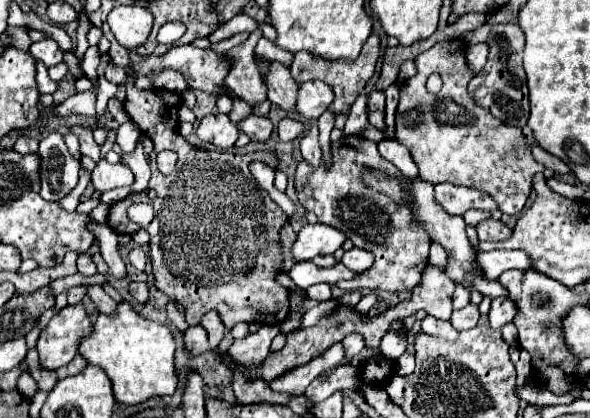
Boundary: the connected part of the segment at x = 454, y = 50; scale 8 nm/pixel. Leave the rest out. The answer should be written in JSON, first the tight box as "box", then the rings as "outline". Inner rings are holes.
{"box":[395,39,545,215],"outline":[[[453,39],[435,43],[417,55],[417,73],[401,85],[401,99],[395,113],[395,139],[409,149],[423,181],[481,189],[493,197],[503,213],[517,215],[529,199],[533,175],[545,167],[533,159],[519,127],[507,127],[469,97],[467,83],[473,73],[465,67],[463,53],[465,43]],[[431,73],[439,73],[443,79],[439,93],[429,93],[425,87]]]}

